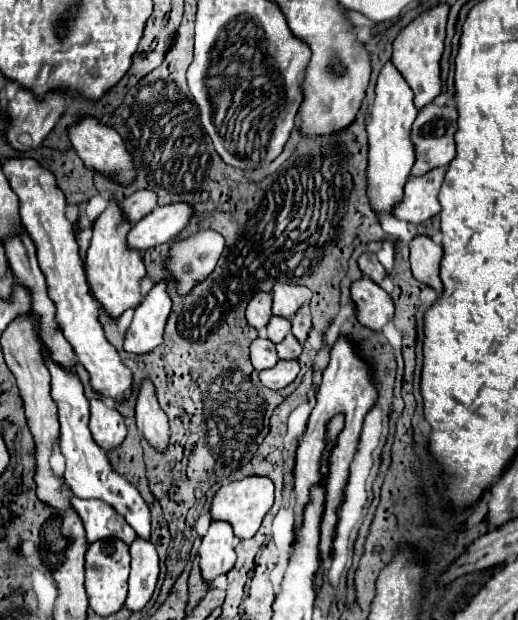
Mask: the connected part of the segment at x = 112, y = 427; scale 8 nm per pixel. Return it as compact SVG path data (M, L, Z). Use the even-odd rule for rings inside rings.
M102 399L90 401L90 433L92 439L104 449L112 451L126 437L126 425L116 409L104 405Z

